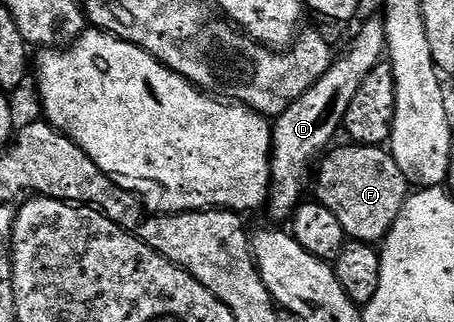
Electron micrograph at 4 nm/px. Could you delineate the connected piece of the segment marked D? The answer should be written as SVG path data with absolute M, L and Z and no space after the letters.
M379 18L362 24L352 48L341 59L340 56L333 58L330 69L322 73L320 80L310 85L310 89L306 89L306 93L302 93L302 97L290 105L290 109L275 116L272 123L272 181L266 204L270 218L288 221L296 214L297 207L305 198L304 178L307 175L309 178L314 160L333 142L331 139L341 134L350 100L354 93L358 93L358 85L362 85L366 73L370 73L370 69L385 58L387 45L388 38Z

